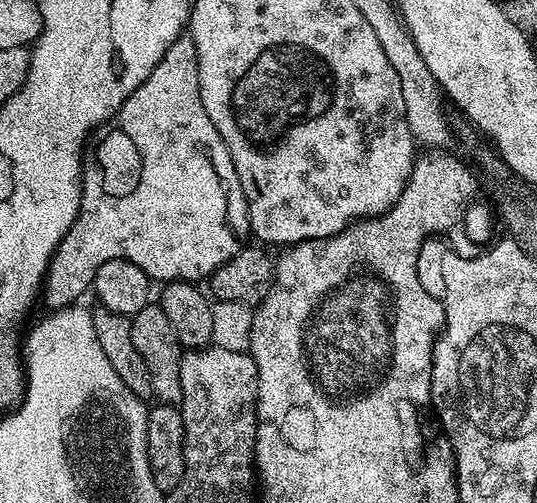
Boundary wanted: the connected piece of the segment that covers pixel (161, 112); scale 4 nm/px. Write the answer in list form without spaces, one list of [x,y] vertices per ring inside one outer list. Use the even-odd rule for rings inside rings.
[[[184,33],[179,39],[172,41],[172,45],[168,45],[168,53],[164,53],[164,57],[160,57],[160,65],[156,65],[156,69],[152,69],[152,73],[148,73],[148,81],[144,81],[144,85],[140,85],[140,89],[136,89],[136,93],[132,93],[132,97],[128,97],[128,101],[124,101],[124,105],[120,105],[118,112],[107,123],[103,123],[89,136],[88,146],[82,160],[80,209],[76,221],[70,226],[68,233],[60,241],[53,258],[50,259],[50,267],[46,271],[44,280],[44,299],[46,295],[47,308],[50,309],[71,306],[75,301],[81,300],[78,298],[85,291],[87,294],[93,288],[96,269],[100,269],[100,265],[104,265],[104,261],[112,261],[113,259],[123,259],[124,261],[132,261],[132,265],[140,265],[140,269],[144,269],[144,273],[151,281],[158,282],[159,279],[159,284],[162,285],[168,283],[197,284],[199,281],[209,280],[214,271],[220,269],[220,265],[224,265],[229,259],[236,257],[236,253],[240,253],[243,247],[247,246],[251,235],[250,214],[246,208],[244,189],[240,185],[240,177],[236,177],[232,157],[228,153],[220,133],[216,133],[216,125],[212,125],[208,113],[204,113],[204,101],[200,101],[196,45],[190,40],[189,34]]]

